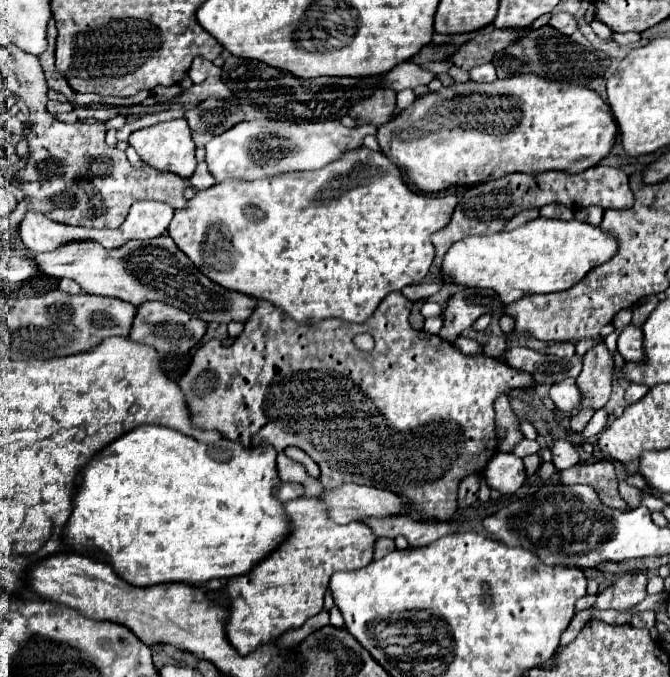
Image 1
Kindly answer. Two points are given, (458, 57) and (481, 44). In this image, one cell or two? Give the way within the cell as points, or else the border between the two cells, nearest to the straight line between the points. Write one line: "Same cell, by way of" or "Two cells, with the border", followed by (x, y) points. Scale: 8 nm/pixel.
Same cell, by way of (473, 55)

